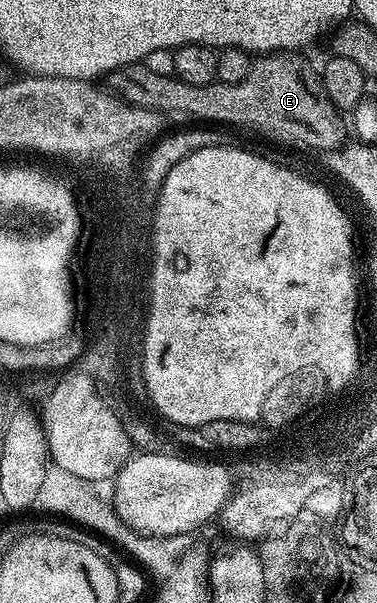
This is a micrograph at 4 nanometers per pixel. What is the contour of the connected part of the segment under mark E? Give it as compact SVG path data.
M276 52L260 57L252 65L246 80L232 86L218 80L210 86L185 84L176 77L149 72L146 64L119 66L106 75L105 82L106 89L124 102L157 110L163 116L176 110L179 114L200 118L203 124L255 126L322 152L329 152L344 141L340 111L326 94L320 71L314 70L295 52Z

